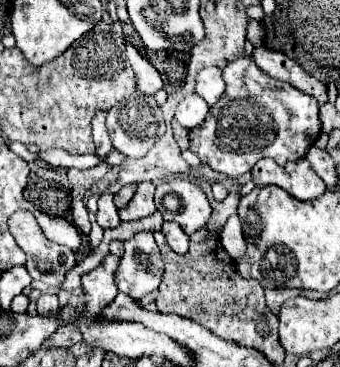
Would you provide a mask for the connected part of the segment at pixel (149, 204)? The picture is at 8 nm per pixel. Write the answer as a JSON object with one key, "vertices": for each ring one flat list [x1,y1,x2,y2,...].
{"vertices":[[140,182,138,190,136,190,134,198,128,202,128,206,118,210,120,220,122,222,132,222,132,220,140,220,140,218,146,218,146,216,154,214,156,212,154,190,156,188,154,188,152,182]]}

